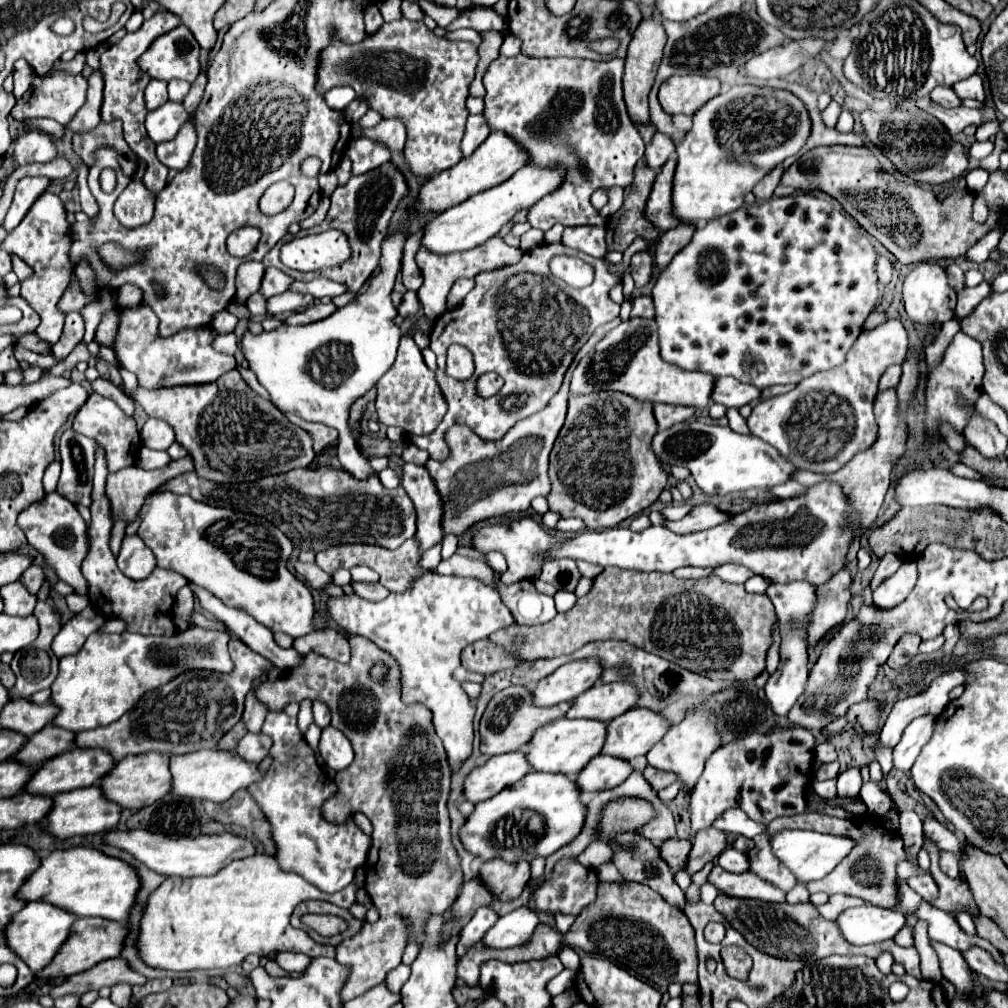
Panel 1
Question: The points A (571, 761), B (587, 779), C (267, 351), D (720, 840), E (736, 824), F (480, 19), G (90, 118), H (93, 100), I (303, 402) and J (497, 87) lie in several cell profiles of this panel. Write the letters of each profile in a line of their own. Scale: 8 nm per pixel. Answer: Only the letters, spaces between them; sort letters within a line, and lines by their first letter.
A
B
C I
D
E
F
G H
J

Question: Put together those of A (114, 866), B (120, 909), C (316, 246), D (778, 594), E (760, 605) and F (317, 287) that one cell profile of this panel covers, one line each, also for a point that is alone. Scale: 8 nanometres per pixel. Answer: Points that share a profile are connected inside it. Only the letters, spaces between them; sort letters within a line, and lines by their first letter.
A B
C
D
E
F

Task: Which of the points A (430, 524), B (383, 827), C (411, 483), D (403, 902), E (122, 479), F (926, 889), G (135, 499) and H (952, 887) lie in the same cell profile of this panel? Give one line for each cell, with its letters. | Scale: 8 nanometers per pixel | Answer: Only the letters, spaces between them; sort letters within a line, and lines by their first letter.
A C
B D
E G
F
H

